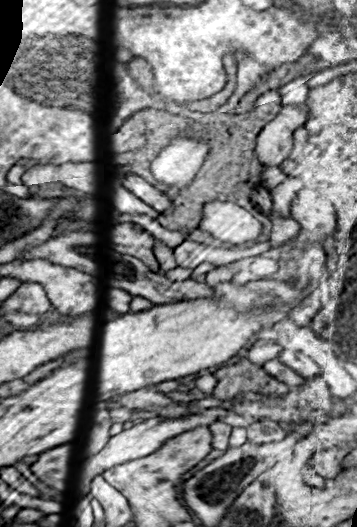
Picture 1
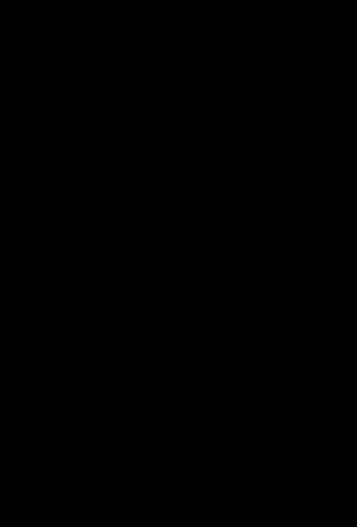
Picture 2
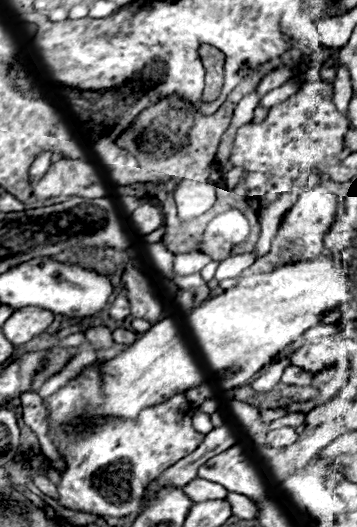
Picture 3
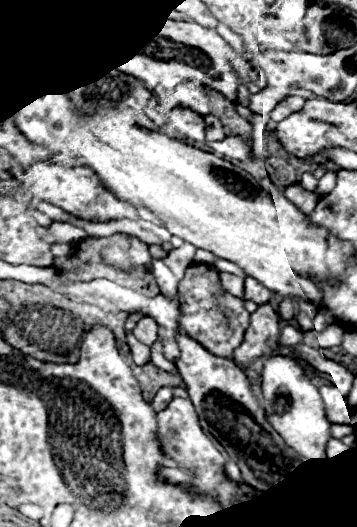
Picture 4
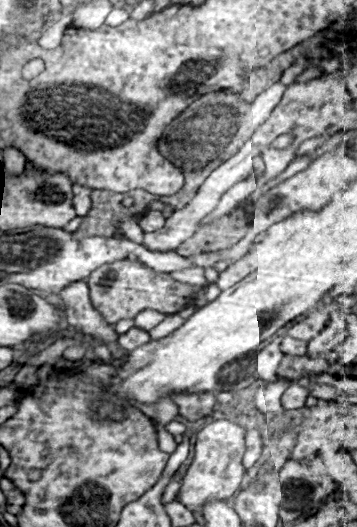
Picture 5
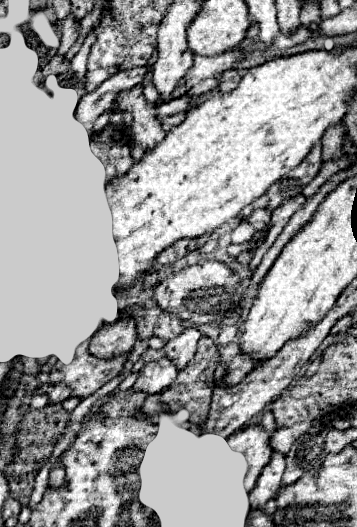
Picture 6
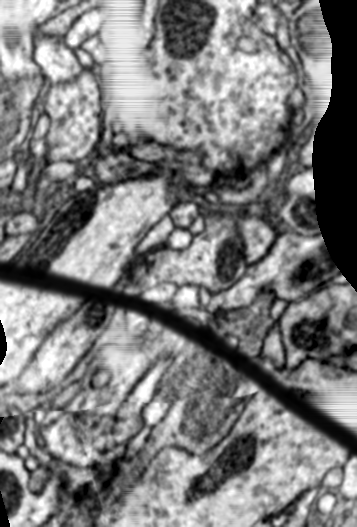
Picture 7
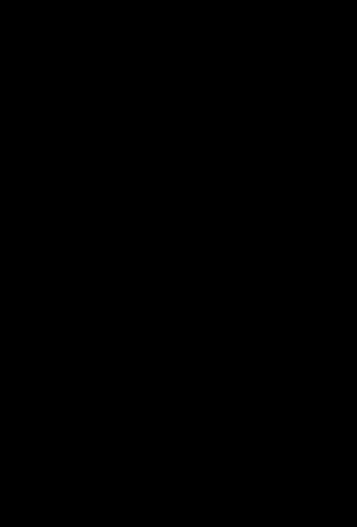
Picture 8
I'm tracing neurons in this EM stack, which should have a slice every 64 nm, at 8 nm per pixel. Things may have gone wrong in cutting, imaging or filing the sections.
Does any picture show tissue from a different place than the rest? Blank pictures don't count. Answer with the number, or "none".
6

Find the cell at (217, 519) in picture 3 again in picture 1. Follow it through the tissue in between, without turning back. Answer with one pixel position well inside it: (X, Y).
(99, 513)

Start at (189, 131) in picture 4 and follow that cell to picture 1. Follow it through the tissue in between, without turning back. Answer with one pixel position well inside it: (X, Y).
(306, 366)

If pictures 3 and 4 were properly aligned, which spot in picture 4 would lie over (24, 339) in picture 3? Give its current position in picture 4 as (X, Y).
(341, 374)

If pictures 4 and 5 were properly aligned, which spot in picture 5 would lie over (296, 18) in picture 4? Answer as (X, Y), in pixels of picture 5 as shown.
(323, 465)

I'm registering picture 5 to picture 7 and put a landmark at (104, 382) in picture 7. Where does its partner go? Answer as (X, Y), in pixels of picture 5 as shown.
(286, 135)

